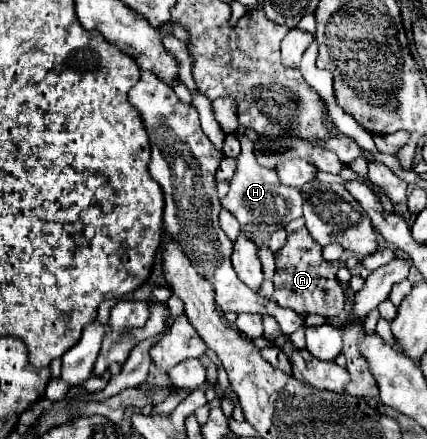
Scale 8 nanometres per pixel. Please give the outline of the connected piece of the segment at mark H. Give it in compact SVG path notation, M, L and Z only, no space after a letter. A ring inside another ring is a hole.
M244 148L238 156L238 168L230 180L230 192L222 198L222 208L228 210L240 224L278 224L286 226L294 218L302 216L302 194L296 188L284 186L278 182L276 170L262 168L254 152Z

